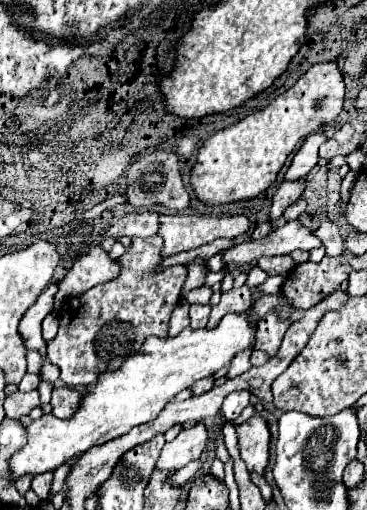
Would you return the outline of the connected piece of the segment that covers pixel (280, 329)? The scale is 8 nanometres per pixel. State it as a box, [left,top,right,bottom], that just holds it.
[256,312,292,356]

